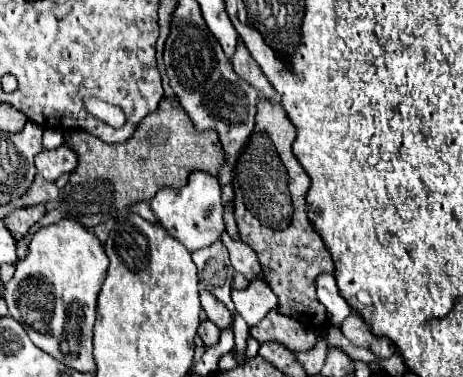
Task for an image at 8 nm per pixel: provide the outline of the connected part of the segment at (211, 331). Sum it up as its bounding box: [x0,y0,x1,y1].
[198,321,220,347]

